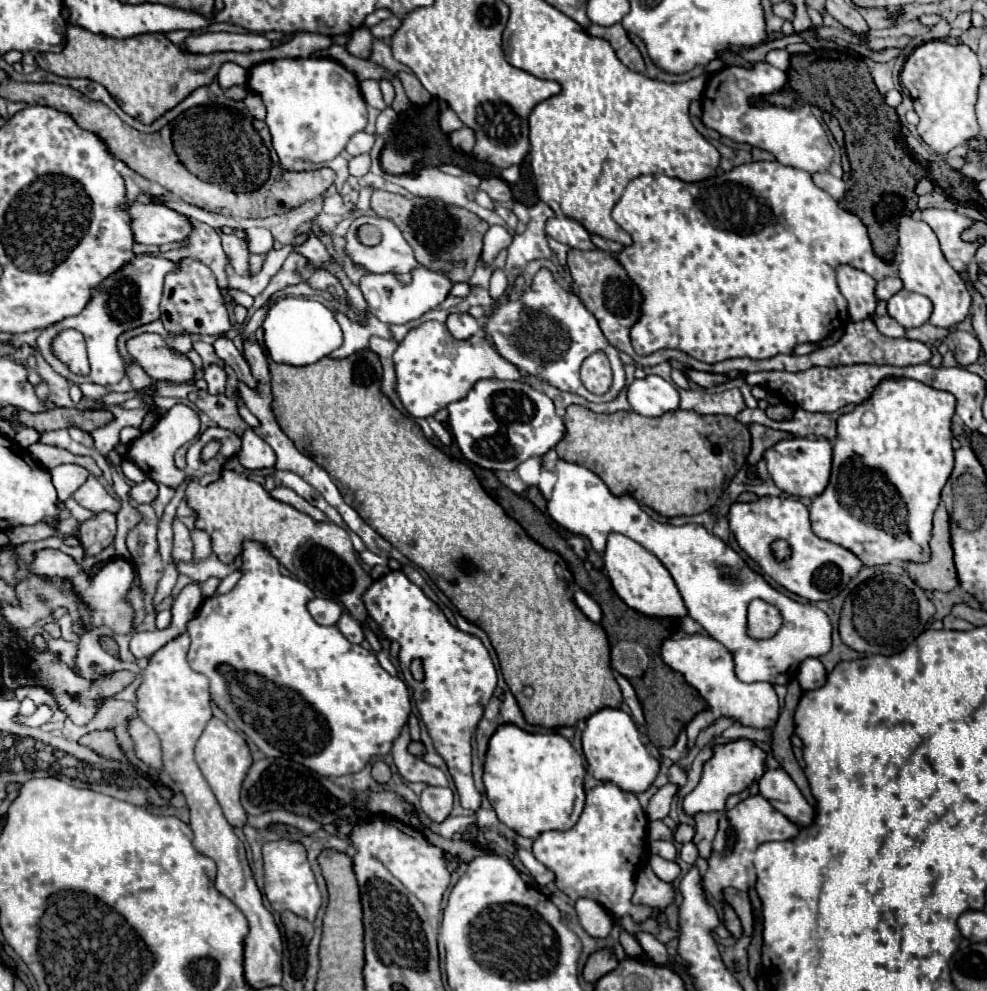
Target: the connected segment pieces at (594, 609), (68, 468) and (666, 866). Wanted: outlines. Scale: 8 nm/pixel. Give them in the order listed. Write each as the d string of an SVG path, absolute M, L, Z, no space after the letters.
M580 588L574 590L574 602L592 622L600 622L600 618L602 618L600 616L600 606L584 590L580 590Z
M60 464L56 468L50 468L48 472L60 502L66 502L78 490L78 486L82 486L84 480L88 478L88 470L76 464Z
M650 862L650 868L664 882L674 882L680 876L680 868L676 862Z

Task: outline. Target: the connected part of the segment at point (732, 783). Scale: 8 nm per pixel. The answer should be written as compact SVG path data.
M736 740L726 746L716 746L714 756L704 764L700 784L682 800L684 812L692 818L698 812L722 812L726 798L730 794L742 792L744 788L748 788L754 780L758 780L764 774L764 768L766 768L764 758L766 758L766 754L750 740Z

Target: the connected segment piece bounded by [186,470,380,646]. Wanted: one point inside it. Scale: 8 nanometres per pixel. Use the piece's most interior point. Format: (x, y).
(232, 509)

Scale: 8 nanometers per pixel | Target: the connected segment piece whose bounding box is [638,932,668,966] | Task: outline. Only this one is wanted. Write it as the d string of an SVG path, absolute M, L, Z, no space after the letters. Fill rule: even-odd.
M640 932L638 934L638 942L644 948L644 952L652 958L654 964L658 964L658 966L666 966L668 964L668 950L666 950L666 946L660 944L652 934Z

